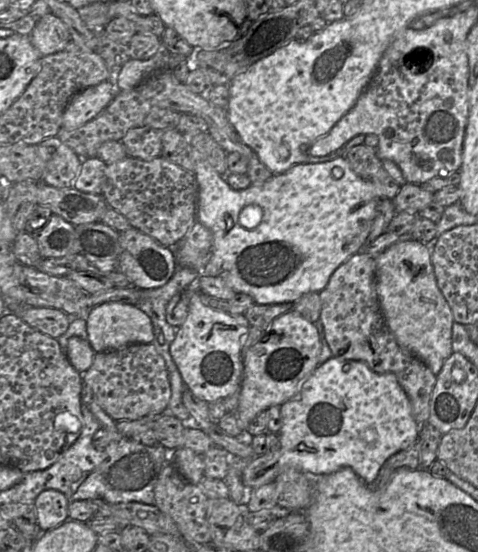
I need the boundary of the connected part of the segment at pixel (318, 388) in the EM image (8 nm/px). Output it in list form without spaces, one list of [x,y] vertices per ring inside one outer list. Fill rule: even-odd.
[[[332,357],[319,364],[301,386],[299,395],[280,406],[282,427],[279,446],[248,461],[241,480],[246,488],[273,483],[288,468],[314,475],[331,474],[340,468],[351,468],[367,485],[372,484],[385,461],[398,451],[415,443],[419,425],[412,415],[410,401],[393,373],[378,374],[364,362]]]

